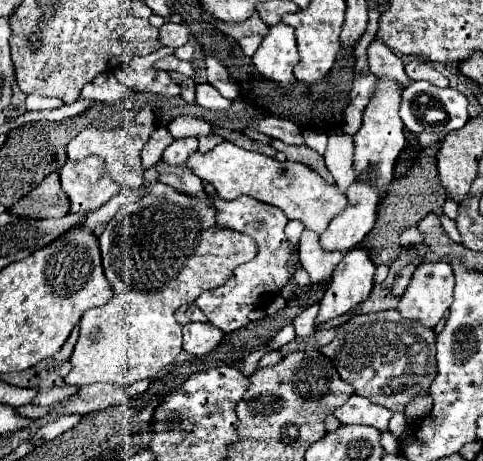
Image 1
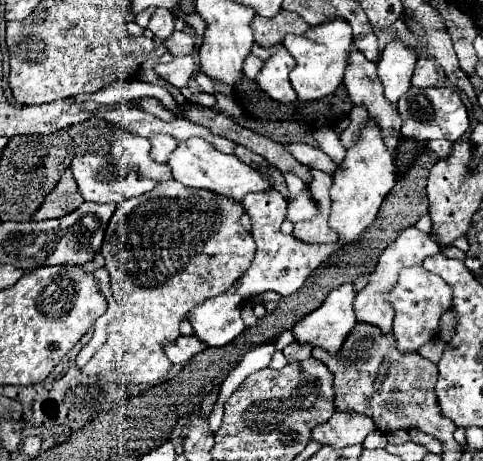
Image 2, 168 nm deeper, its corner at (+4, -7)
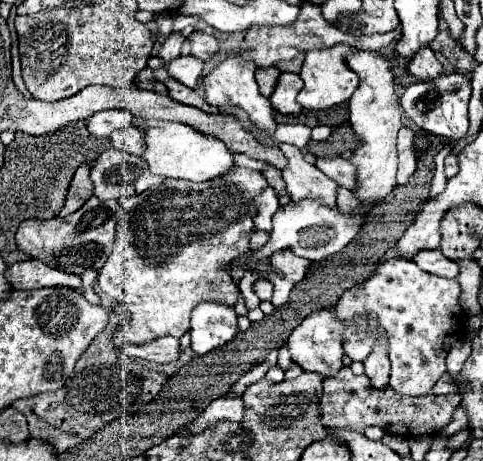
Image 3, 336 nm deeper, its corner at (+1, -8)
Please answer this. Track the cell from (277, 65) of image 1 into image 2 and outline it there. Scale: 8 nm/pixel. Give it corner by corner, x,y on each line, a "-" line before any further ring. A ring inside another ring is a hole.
280,47
278,53
264,63
262,71
256,77
256,83
274,101
278,101
278,103
292,103
292,101
298,99
296,91
292,89
290,79
288,79
288,73
294,69
294,65
296,65
294,57
284,47

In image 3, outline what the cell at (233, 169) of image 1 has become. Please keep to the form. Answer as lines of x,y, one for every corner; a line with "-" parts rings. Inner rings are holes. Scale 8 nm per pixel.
147,120
139,126
147,130
147,152
143,154
143,158
147,160
153,174
191,180
191,182
207,182
231,172
235,166
231,152
225,148
221,140
217,140
215,136
197,132
187,124

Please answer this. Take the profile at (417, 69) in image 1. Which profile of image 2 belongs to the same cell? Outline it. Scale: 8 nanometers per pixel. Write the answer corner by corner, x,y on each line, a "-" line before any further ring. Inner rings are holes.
420,57
416,71
412,75
412,85
416,87
434,87
438,83
438,65
430,57

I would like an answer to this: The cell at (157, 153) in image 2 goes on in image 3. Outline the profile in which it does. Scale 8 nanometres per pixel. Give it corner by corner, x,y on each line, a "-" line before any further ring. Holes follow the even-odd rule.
125,126
123,130
113,132
111,144
117,150
125,150
127,154
137,154
137,156
141,156
147,150
145,132
141,128
137,128
137,126

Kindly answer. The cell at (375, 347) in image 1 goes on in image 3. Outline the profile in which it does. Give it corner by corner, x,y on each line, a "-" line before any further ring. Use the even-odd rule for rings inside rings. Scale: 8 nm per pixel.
341,368
337,376
323,380
323,396
321,396
319,412
321,412
323,424
329,428
337,426
337,428
351,430
351,432
363,432
367,426
377,426
385,434
397,434
403,438
411,438
411,436
435,434
437,430
445,428
451,422
453,412
459,402
461,402
461,396
457,393
401,396
389,386
383,390
377,390
371,386
371,380
365,374
355,376
351,368

